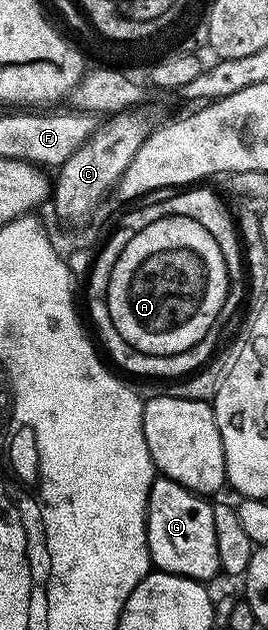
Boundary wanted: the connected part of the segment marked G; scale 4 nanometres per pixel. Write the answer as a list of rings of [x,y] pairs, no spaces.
[[[155,476],[146,508],[146,538],[150,552],[150,564],[155,570],[164,573],[175,573],[191,581],[210,583],[214,576],[219,576],[220,559],[216,555],[216,527],[212,524],[212,508],[198,509],[199,494],[186,489],[172,479]]]

